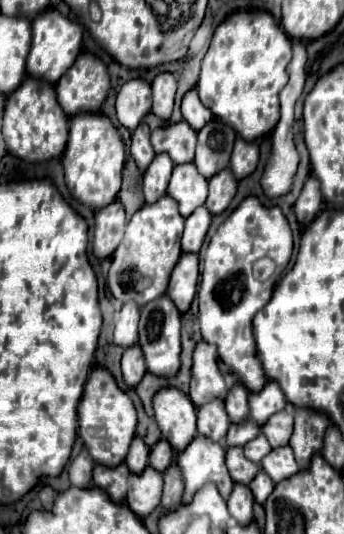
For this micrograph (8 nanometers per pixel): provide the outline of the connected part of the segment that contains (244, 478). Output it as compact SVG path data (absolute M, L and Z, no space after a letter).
M233 446L233 448L227 448L227 454L225 454L225 464L229 468L229 474L235 482L239 484L249 484L253 480L253 476L257 474L259 466L249 462L245 456L243 456L243 448L241 446Z

